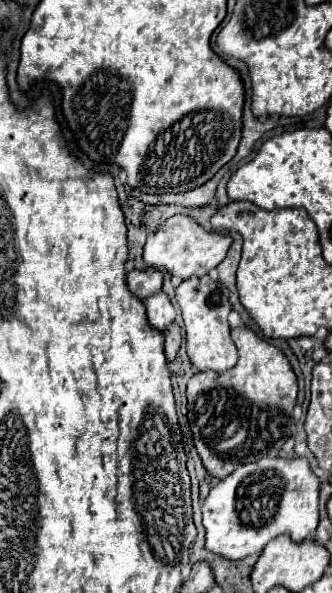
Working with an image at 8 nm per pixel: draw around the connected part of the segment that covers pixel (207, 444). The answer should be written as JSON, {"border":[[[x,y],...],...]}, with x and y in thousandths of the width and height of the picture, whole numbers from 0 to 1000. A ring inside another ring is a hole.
{"border":[[[747,553],[699,556],[699,573],[717,587],[717,614],[675,631],[645,627],[596,627],[566,641],[560,668],[566,668],[566,712],[584,739],[584,752],[608,772],[608,786],[620,789],[627,803],[681,806],[699,799],[723,782],[747,782],[783,776],[795,769],[837,769],[855,745],[873,739],[861,728],[880,728],[880,691],[892,681],[898,648],[892,631],[849,590],[807,580],[801,573],[777,570]]]}

